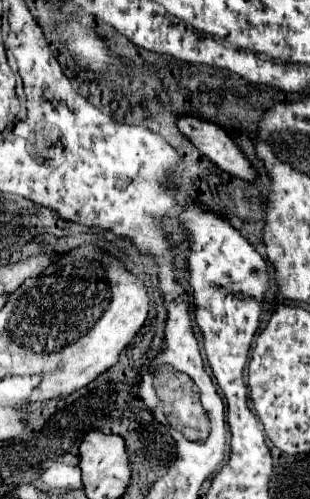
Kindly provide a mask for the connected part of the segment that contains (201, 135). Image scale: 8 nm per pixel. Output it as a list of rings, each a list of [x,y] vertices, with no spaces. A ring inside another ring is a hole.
[[[190,114],[178,116],[176,126],[198,148],[198,152],[210,158],[218,168],[248,182],[256,180],[254,168],[222,126],[200,120]]]

